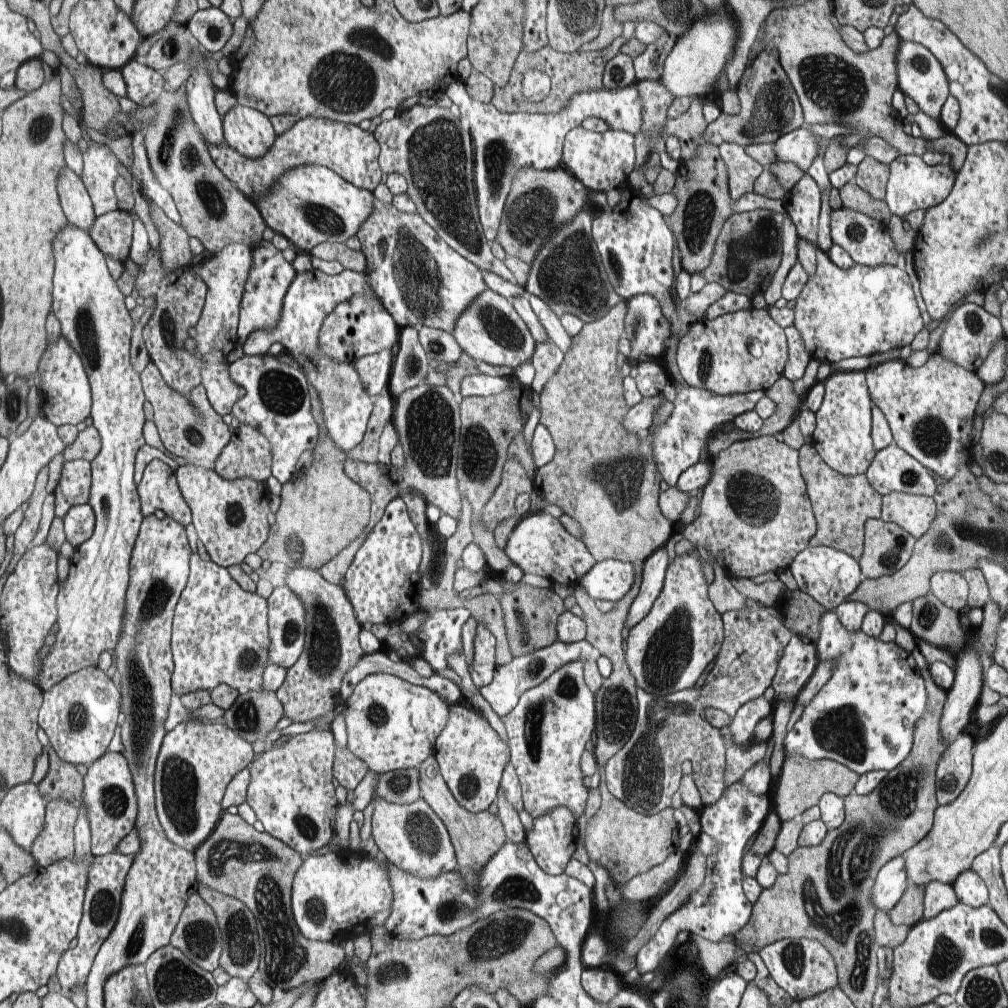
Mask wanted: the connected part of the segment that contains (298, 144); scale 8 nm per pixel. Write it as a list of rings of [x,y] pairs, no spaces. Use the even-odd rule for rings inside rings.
[[[306,117],[298,119],[296,124],[286,130],[284,134],[277,136],[268,153],[260,158],[246,158],[238,150],[230,148],[226,142],[222,144],[210,144],[205,140],[209,153],[212,155],[217,167],[230,178],[242,194],[248,198],[264,196],[270,190],[270,186],[281,178],[286,170],[304,166],[304,164],[316,164],[326,166],[330,170],[337,171],[346,182],[354,186],[373,192],[382,182],[382,170],[380,165],[381,143],[367,130],[359,125],[346,124],[325,118]]]

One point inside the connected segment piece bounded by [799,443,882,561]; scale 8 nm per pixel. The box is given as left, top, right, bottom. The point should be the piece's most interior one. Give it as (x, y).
(841, 504)

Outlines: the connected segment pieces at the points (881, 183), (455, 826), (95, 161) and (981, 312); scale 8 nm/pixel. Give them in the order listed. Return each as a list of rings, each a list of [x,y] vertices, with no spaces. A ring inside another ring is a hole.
[[[866,155],[857,166],[853,182],[860,186],[866,194],[870,194],[870,198],[882,200],[883,190],[887,187],[889,178],[889,164],[878,162],[876,158]]]
[[[435,755],[426,758],[417,769],[420,775],[421,797],[437,811],[442,822],[445,822],[445,826],[448,828],[449,834],[452,837],[454,850],[457,850],[458,872],[460,872],[460,876],[464,878],[466,884],[474,887],[478,884],[478,878],[480,878],[482,868],[486,864],[489,864],[488,860],[508,841],[506,832],[504,832],[504,826],[502,826],[500,818],[491,814],[489,811],[472,814],[456,802],[440,772]]]
[[[97,142],[88,144],[82,156],[80,178],[92,201],[94,216],[118,210],[114,184],[120,177],[118,165],[122,163],[106,144]]]
[[[964,303],[949,315],[944,332],[938,342],[938,353],[944,360],[962,366],[968,372],[976,372],[988,358],[992,346],[1003,339],[1001,320],[975,303]]]

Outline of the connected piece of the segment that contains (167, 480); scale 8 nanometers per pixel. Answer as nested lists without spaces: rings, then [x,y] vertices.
[[[153,459],[145,467],[138,494],[141,494],[142,514],[150,516],[156,510],[163,510],[176,522],[190,524],[192,511],[182,496],[177,474],[160,459]]]

